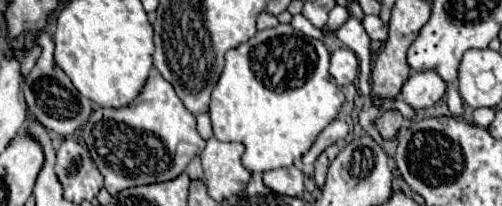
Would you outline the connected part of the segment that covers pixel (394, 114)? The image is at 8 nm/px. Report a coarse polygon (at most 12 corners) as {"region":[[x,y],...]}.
{"region":[[385,110],[377,120],[383,138],[393,138],[411,120],[397,110]]}

